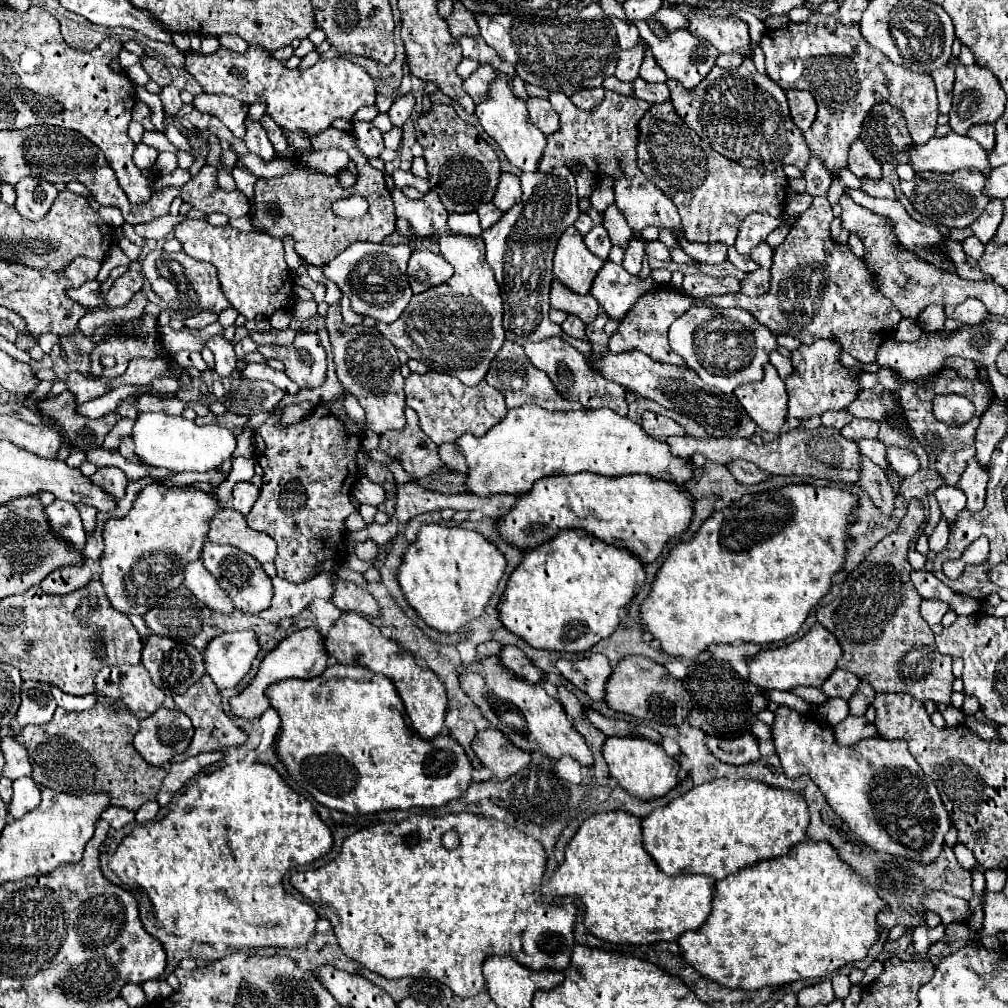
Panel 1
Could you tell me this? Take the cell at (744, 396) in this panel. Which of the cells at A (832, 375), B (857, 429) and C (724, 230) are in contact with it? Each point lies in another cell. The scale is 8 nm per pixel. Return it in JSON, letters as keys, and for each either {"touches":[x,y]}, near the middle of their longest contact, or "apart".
{"A":{"touches":[787,396]},"B":"apart","C":"apart"}

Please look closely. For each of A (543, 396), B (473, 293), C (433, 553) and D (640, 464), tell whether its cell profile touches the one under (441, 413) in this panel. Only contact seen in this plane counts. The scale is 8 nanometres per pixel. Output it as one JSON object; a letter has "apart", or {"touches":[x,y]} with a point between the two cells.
{"A":{"touches":[497,390]},"B":{"touches":[456,377]},"C":"apart","D":{"touches":[482,434]}}

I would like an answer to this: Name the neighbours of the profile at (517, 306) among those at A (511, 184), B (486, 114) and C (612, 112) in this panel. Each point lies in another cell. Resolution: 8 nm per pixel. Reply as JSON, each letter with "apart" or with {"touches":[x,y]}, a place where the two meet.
{"A":{"touches":[519,199]},"B":{"touches":[530,171]},"C":{"touches":[556,167]}}

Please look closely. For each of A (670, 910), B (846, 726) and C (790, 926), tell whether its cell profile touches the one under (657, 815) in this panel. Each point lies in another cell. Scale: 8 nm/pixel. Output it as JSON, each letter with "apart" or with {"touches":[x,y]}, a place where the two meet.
{"A":{"touches":[657,865]},"B":"apart","C":{"touches":[758,862]}}

